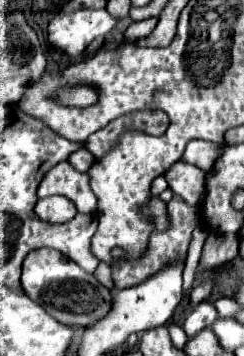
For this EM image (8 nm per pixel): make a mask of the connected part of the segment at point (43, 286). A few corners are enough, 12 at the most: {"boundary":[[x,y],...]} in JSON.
{"boundary":[[51,248],[27,254],[21,284],[67,326],[111,308],[93,274]]}

